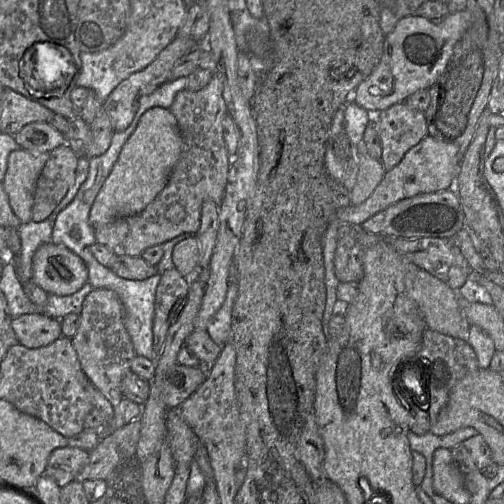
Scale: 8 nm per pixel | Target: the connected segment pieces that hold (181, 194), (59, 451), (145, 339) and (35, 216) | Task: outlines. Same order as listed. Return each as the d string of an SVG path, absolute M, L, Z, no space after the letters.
M214 72L210 82L203 89L199 91L184 89L176 95L169 110L177 119L182 138L180 159L172 170L165 188L142 212L133 216L116 218L95 229L96 240L99 244L112 250L116 255L140 257L147 248L163 244L181 234L197 234L201 225L203 202L211 200L220 205L223 200L232 160L223 138L223 120L228 114L223 92L223 83L218 74Z
M69 445L57 448L48 459L45 475L52 478L62 489L76 478L87 463L89 454L87 450Z
M81 253L81 259L85 262L88 268L88 282L94 289L107 288L111 289L118 295L123 306L123 322L124 326L131 338L136 355L147 357L153 361L157 361L153 349L153 322L155 313L155 298L156 290L160 283L162 273L145 280L132 280L118 276L111 270L102 267L101 263L94 258L88 258Z
M67 144L49 153L36 184L31 217L33 222L46 220L75 181L79 156Z

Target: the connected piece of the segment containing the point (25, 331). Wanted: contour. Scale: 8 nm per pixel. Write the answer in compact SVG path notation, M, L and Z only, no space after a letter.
M44 312L15 317L11 326L19 343L28 348L47 346L62 335L60 320Z

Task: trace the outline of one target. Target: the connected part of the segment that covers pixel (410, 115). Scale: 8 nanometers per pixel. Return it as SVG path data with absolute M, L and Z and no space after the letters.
M405 102L395 103L374 114L373 121L381 141L381 161L385 171L399 164L404 155L428 135L424 112L410 108Z

